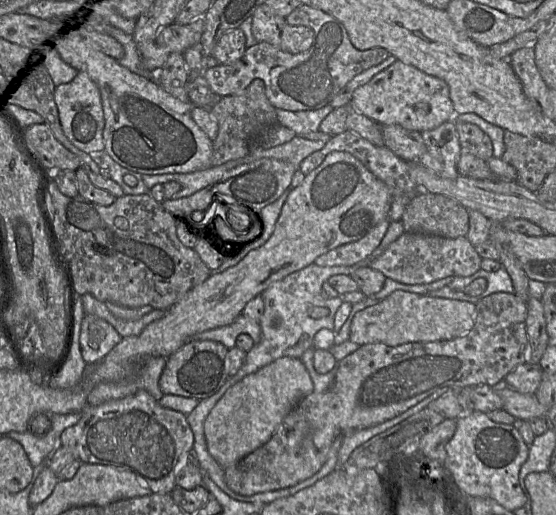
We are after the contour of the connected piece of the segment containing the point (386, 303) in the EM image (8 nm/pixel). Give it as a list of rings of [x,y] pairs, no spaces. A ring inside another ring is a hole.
[[[396,290],[377,304],[355,314],[350,327],[349,341],[360,346],[381,342],[394,347],[413,342],[451,340],[473,328],[475,309],[475,304],[466,301]]]

